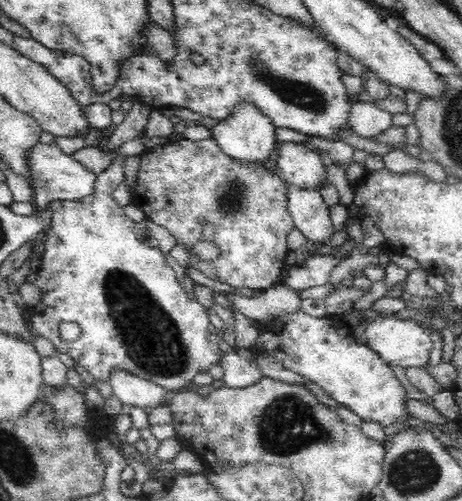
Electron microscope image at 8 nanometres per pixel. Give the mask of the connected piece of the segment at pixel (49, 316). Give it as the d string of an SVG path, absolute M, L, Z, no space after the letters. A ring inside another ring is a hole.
M138 135L136 138L132 138L132 140L122 144L122 146L112 154L112 164L108 166L102 174L97 176L97 186L90 196L78 198L78 200L52 201L49 203L49 209L52 213L51 224L42 237L45 243L45 249L41 254L42 260L35 281L35 285L38 286L40 292L42 292L42 300L38 302L38 306L34 307L34 312L30 319L33 324L33 329L36 330L38 335L50 340L56 349L68 354L70 358L73 358L74 362L82 364L95 380L109 382L110 374L112 374L111 370L122 369L130 371L131 374L136 374L139 378L148 379L150 382L162 386L167 392L176 392L191 384L198 372L208 371L212 364L220 363L222 354L227 348L224 348L222 343L217 340L217 337L214 337L213 328L204 306L198 303L198 301L192 301L192 299L187 297L182 285L180 285L178 279L176 279L176 272L168 265L162 251L140 240L138 233L136 233L136 227L134 227L135 222L124 213L124 207L120 207L112 195L112 192L114 192L120 184L125 182L124 167L122 164L124 158L130 155L141 155L144 152L144 135ZM60 322L76 322L81 328L81 335L74 341L64 341L62 337L60 337L60 330L58 329Z

